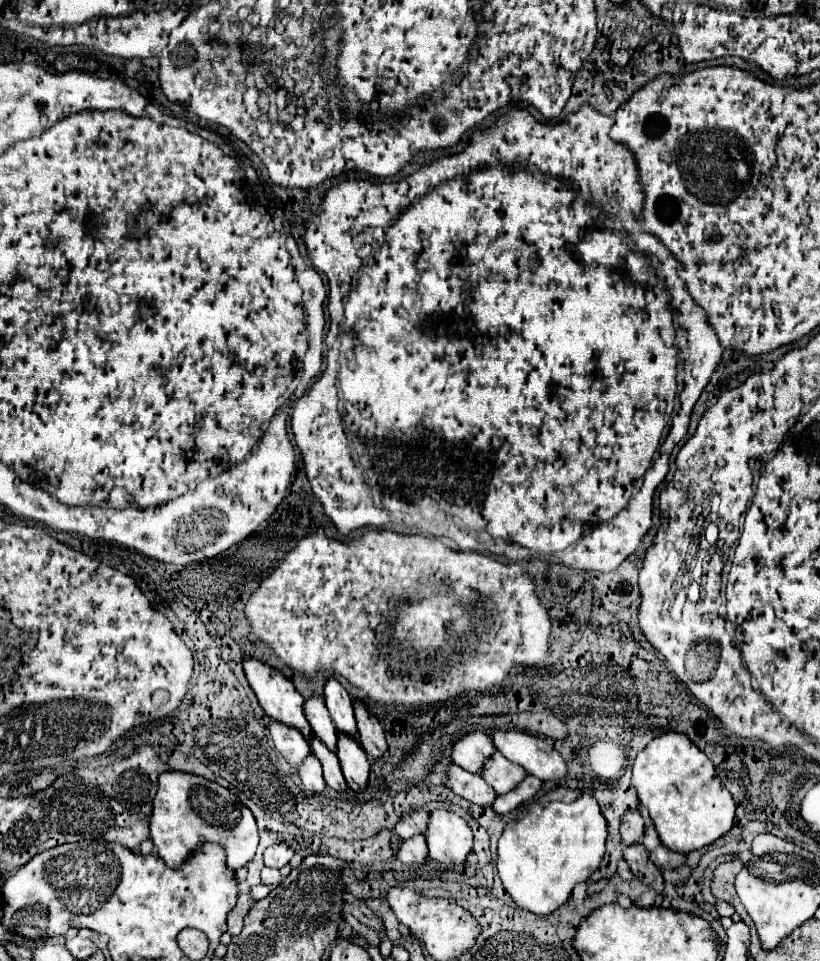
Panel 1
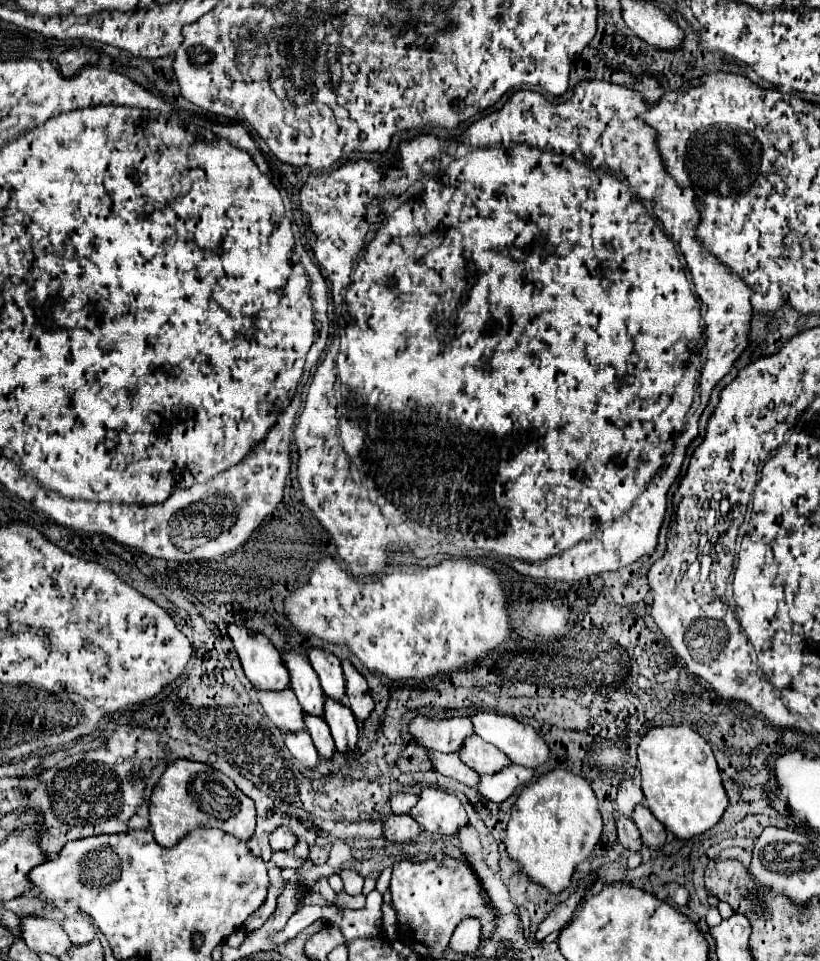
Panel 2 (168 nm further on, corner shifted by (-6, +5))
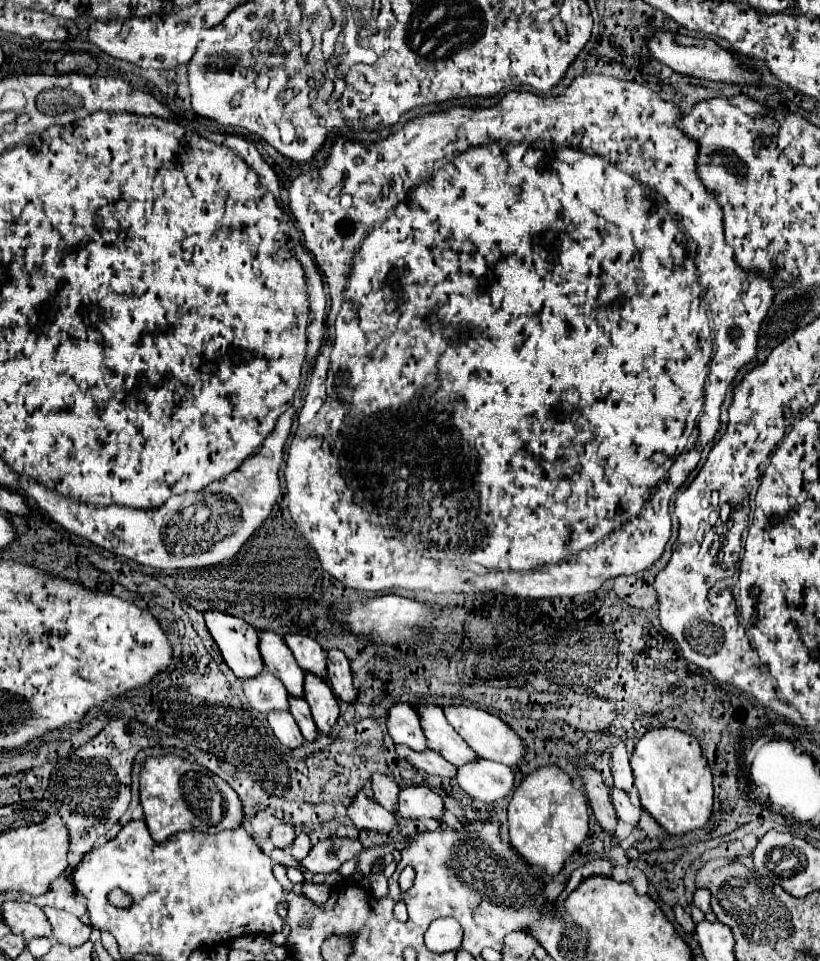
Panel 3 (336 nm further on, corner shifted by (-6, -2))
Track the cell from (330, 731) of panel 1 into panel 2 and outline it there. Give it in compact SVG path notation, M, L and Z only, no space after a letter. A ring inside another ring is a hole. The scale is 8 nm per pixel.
M286 652L282 654L282 660L286 668L290 670L290 688L294 690L302 710L306 714L322 716L326 696L322 694L318 674L314 674L314 668L310 666L308 658L294 654L294 652Z

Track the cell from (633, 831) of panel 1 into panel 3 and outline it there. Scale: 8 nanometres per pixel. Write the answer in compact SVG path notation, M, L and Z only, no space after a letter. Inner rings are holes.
M618 743L614 747L612 757L610 757L610 771L612 771L612 777L614 777L614 785L618 789L628 791L634 785L634 775L632 775L632 769L630 769L626 743Z

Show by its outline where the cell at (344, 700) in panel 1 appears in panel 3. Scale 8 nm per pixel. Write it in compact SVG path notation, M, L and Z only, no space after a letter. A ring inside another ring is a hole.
M286 633L284 643L290 647L296 663L304 671L326 679L326 653L314 639L300 633Z

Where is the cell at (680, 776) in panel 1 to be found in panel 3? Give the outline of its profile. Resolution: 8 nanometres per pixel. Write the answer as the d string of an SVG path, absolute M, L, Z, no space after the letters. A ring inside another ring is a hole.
M650 729L642 735L642 739L636 743L634 753L630 757L632 773L634 773L634 787L640 793L640 803L642 807L672 835L684 835L694 829L700 829L706 825L710 813L712 813L712 801L714 801L714 791L712 791L712 773L710 767L700 751L700 745L694 737L678 731L678 729Z

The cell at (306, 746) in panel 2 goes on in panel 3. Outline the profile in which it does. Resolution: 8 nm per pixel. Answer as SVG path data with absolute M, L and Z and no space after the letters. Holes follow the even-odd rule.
M274 711L274 713L268 713L266 719L268 719L274 735L286 747L294 749L294 747L298 747L298 745L304 743L304 737L302 737L302 733L298 733L298 725L294 725L294 717L290 715L290 711L286 711L286 713Z

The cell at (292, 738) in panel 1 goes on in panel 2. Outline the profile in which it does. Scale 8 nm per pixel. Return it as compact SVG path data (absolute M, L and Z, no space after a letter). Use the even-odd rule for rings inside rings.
M292 690L286 692L258 692L258 700L268 714L268 718L280 728L282 734L294 730L306 730L306 722L302 722L302 706L298 704Z

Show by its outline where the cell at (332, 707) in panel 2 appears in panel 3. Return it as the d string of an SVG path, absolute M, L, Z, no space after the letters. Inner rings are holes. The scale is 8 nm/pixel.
M304 675L304 699L310 705L312 719L322 733L330 733L332 725L340 715L340 705L336 703L334 691L326 681L318 681L318 677Z

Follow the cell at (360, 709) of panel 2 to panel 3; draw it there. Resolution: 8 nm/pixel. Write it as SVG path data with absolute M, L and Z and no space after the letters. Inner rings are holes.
M340 649L326 651L326 669L328 669L328 683L332 691L342 701L354 703L358 691L352 687L352 671L350 671L346 655Z

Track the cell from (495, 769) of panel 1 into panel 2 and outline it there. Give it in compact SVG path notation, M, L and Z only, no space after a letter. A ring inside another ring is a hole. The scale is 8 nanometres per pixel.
M476 734L464 742L458 756L478 774L494 774L494 770L502 770L502 766L510 766L502 750L490 746L488 742L482 742L482 738L478 738Z

